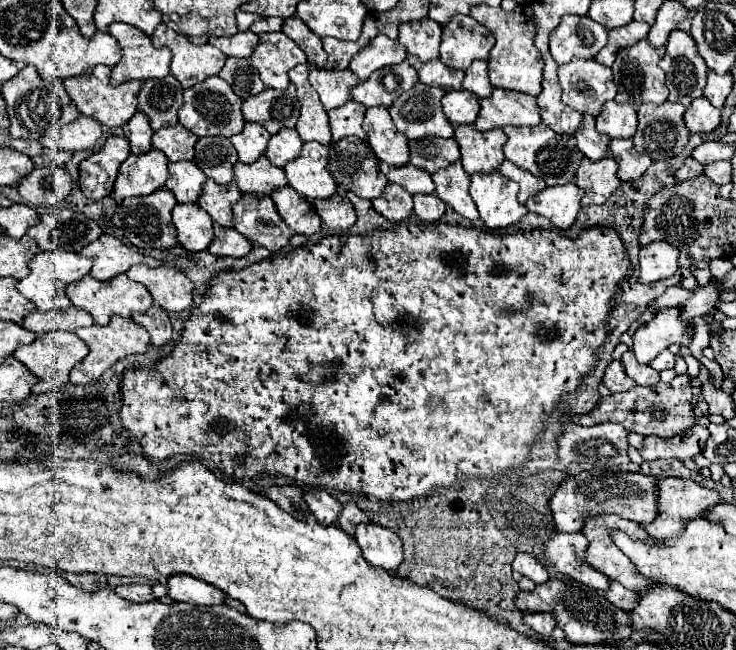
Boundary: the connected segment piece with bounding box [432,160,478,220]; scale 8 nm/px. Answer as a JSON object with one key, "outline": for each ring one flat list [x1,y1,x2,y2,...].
{"outline":[[456,160,450,166,434,172,432,180,436,184,436,194,448,206,452,206,458,214,462,214,468,220,478,218,478,210,476,210,476,206,470,198,470,192,468,192,470,176,464,172,460,160]]}

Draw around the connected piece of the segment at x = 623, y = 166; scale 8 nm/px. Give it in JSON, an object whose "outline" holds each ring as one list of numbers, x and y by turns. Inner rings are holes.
{"outline":[[632,138,626,140,610,140,610,154,614,156,614,160,618,162,618,178,628,182,628,180,636,180,640,178,648,166,652,164,650,156,644,152,638,152,634,148]]}

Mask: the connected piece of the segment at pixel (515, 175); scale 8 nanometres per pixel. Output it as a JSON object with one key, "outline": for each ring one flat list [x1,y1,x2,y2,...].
{"outline":[[504,160,504,162,498,166,498,170,500,170,502,176,514,180,514,182,520,186,520,190,518,190,518,200,520,200,522,204,526,204,526,200,528,200,530,196,534,196,536,192,540,192,540,190,546,188,546,182,542,182,542,178,532,176,530,172,514,166,514,164,508,162,508,160]]}

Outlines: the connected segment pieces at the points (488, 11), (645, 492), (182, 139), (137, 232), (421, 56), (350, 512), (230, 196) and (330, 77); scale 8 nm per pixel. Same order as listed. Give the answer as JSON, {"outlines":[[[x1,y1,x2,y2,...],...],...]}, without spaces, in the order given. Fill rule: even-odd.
{"outlines":[[[524,2,518,4,514,10,504,10,502,6,486,6,478,4,470,8,470,16,474,16,478,22,486,24,486,28,492,30,496,36,496,44,490,50,488,56,488,74,490,74,490,84,494,88,504,88,504,90,518,90,526,94,540,94,542,86,542,70,544,70,544,60,534,46,534,36,536,36,536,22,534,22,534,12,532,4]],[[590,470,580,474,584,478,566,478,558,490,550,496,548,508,552,512,554,528,558,532,580,532,582,514,618,514,632,522,650,522,658,514,654,506,654,476,644,476,640,472,610,472,610,470]],[[176,124,176,126,166,126,154,132,152,146,162,150,170,162,180,162,180,160,194,158,196,140,198,140,196,134,186,130,182,124]],[[158,188,148,196,126,198,118,206,112,222,114,222,116,228,120,228,124,232,124,236,130,240,132,246,166,250,166,248,172,248,172,246,178,244,176,230,174,230,174,224,172,224,172,208,174,206,176,206,174,194,170,194,170,190,166,190,166,188]],[[432,18,406,22,400,26,398,40,410,54,418,56,418,60,434,60,438,58,438,48,442,42,442,26]],[[342,504,342,510,338,514,338,526,346,532,350,532,350,536,354,536,354,526,368,522,368,516,356,506,356,504]],[[206,180,202,186,202,194,198,198,198,206,206,210,214,222,230,228,232,226,232,204,238,202,240,196,242,194,236,182,222,186,222,184,216,184,214,180]],[[310,70,310,84,320,94,320,102,326,110,338,108,350,100,350,86,358,84,360,78,350,70]]]}

